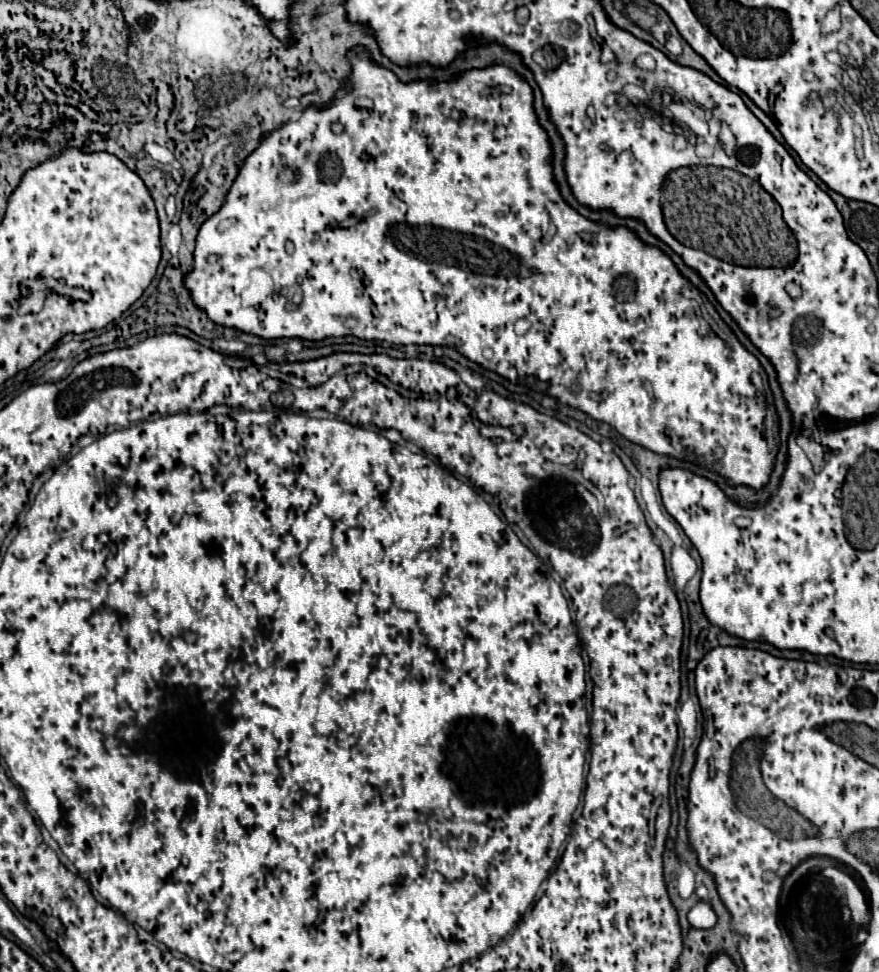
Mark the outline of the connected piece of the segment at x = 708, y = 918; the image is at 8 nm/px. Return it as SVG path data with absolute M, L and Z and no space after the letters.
M699 901L699 903L689 911L687 919L689 919L691 927L695 927L695 929L709 929L709 927L713 927L715 921L717 921L717 917L715 917L713 909L709 907L709 903L703 903L703 901Z

